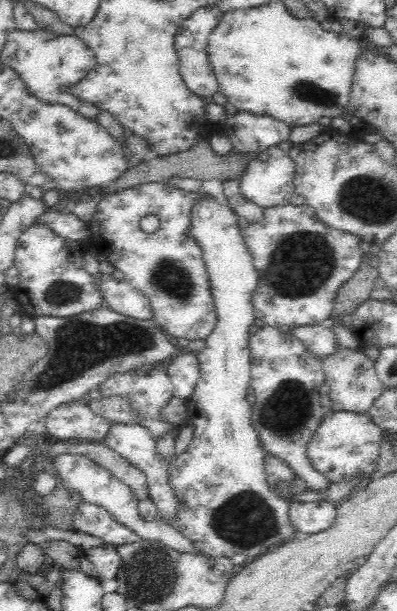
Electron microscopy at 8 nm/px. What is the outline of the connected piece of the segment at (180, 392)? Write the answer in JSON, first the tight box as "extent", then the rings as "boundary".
{"extent":[166,352,201,400],"boundary":[[[178,352],[166,362],[167,374],[174,386],[174,398],[187,400],[197,388],[201,371],[195,352]]]}

